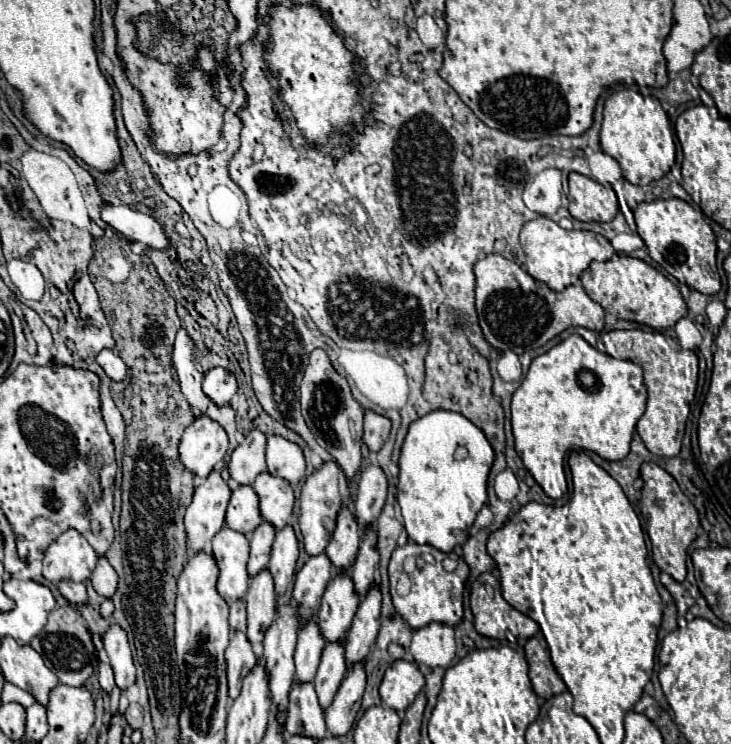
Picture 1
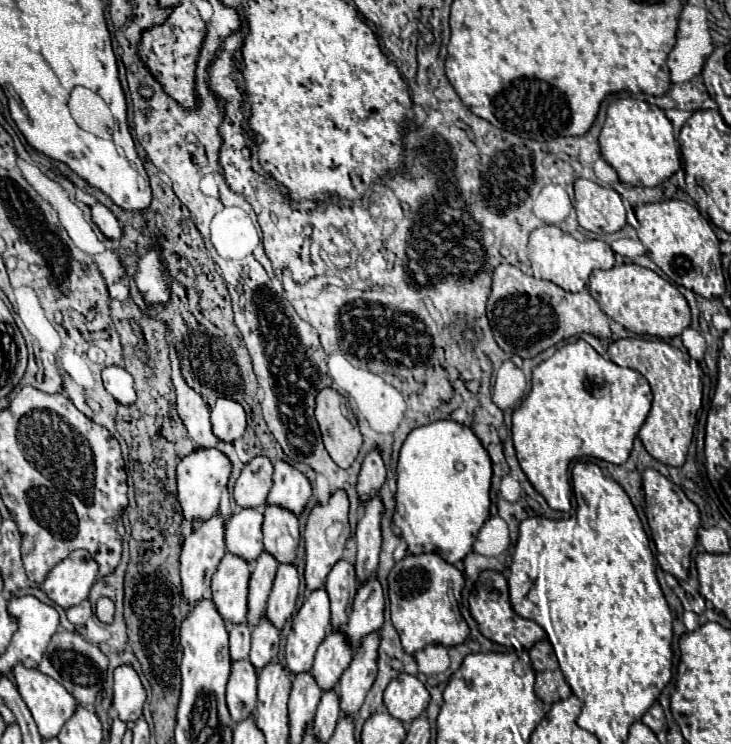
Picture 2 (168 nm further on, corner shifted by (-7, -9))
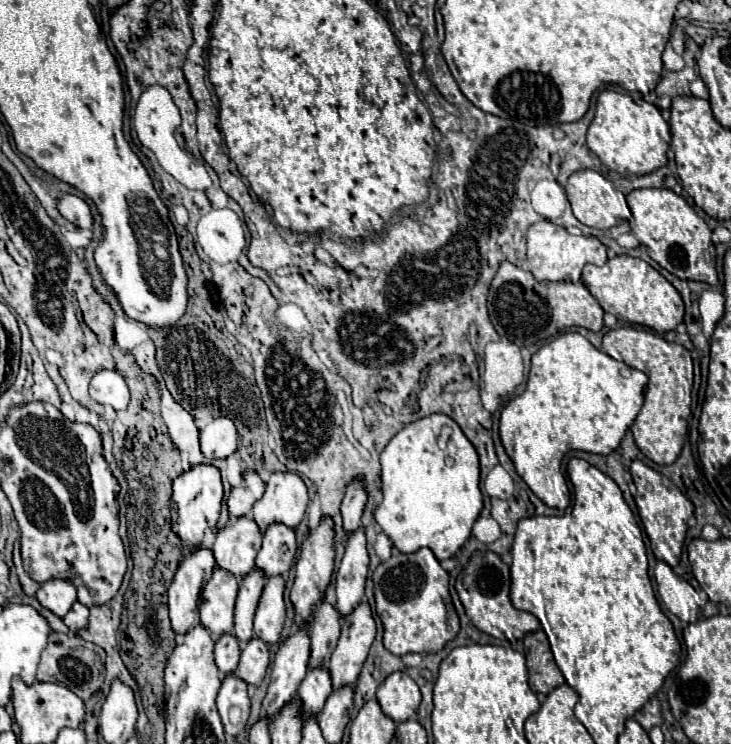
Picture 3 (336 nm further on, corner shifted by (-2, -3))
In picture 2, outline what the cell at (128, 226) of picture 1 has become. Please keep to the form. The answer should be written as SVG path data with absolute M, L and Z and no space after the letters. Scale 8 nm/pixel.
M92 202L92 204L90 204L90 210L92 210L92 222L100 228L100 232L102 232L108 240L120 240L122 228L118 226L116 216L114 216L106 206L102 206L100 202Z

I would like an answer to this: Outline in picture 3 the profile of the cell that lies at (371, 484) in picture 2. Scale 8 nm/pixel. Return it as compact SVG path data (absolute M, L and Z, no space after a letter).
M353 478L345 490L345 498L341 502L343 526L347 532L353 532L361 526L361 516L367 504L367 488L361 478Z

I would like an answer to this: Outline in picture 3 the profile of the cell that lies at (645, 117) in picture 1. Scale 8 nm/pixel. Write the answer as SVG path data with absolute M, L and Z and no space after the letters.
M613 90L599 94L595 118L587 130L587 146L609 170L621 176L651 174L653 170L667 164L669 142L669 124L653 104L645 100L635 102L629 94Z

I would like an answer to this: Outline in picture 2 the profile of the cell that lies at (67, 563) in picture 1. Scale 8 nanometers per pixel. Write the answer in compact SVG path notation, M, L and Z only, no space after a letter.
M74 550L64 562L52 568L40 588L46 596L64 610L80 604L88 598L92 584L96 582L98 564L86 550Z

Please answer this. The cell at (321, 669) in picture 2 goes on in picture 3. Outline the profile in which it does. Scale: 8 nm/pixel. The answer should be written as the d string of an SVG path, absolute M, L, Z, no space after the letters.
M317 666L307 672L305 680L299 686L299 698L303 700L303 714L319 714L329 692L333 692L331 674L327 668Z

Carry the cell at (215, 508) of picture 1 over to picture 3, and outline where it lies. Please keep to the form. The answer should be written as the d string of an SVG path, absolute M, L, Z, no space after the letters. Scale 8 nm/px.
M197 546L191 554L183 556L175 578L167 590L169 618L177 634L187 632L199 624L199 598L205 580L209 580L215 566L215 556L209 548Z

